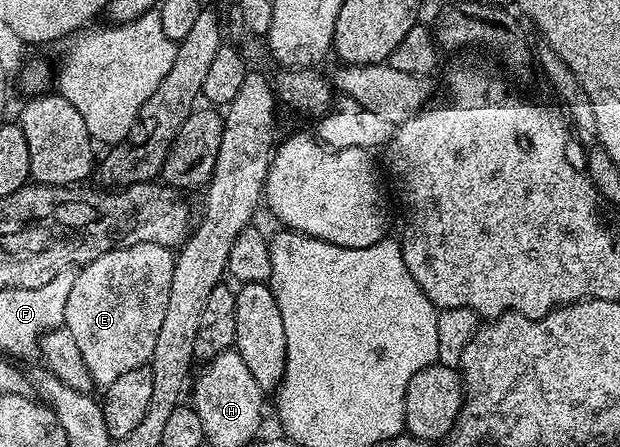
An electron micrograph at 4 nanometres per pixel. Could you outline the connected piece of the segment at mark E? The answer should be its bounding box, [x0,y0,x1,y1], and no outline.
[62,243,176,389]

